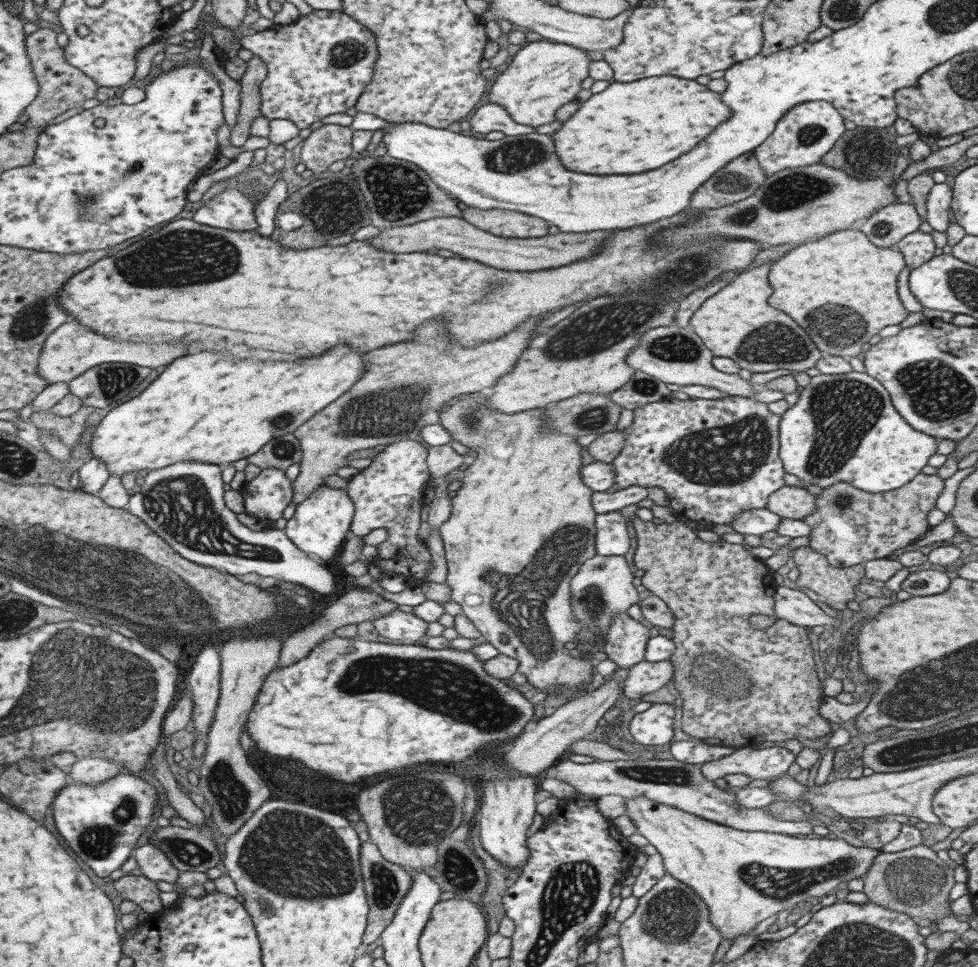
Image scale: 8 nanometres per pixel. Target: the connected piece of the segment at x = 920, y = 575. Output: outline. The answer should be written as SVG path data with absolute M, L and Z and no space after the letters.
M922 570L910 573L901 588L912 596L929 596L944 593L950 586L951 580L943 571Z

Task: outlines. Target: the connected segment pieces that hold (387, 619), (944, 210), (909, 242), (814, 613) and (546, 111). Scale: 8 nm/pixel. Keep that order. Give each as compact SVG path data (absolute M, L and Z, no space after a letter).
M398 609L390 611L383 618L372 621L376 632L390 640L401 640L405 644L417 644L426 633L427 624L417 618L414 613L403 612Z
M946 183L935 184L928 193L926 217L928 224L938 232L945 232L950 224L952 188Z
M914 231L898 241L895 246L906 261L909 270L922 266L936 254L936 246L931 234Z
M778 587L775 591L775 617L802 627L830 625L834 622L812 598L792 587Z
M550 40L534 41L530 43L526 42L523 47L516 53L506 70L504 70L502 74L496 78L496 82L494 82L494 85L490 88L490 92L488 93L488 96L486 96L486 99L490 101L488 104L500 104L501 106L504 106L506 110L508 110L510 117L515 122L518 122L524 126L530 126L536 129L538 126L542 126L542 124L553 123L556 121L556 116L554 116L554 114L558 112L558 109L562 108L564 105L577 103L578 93L582 90L582 82L584 79L590 77L588 72L588 66L590 66L590 62L590 56L588 56L586 51L580 47L570 46L569 44L554 42Z

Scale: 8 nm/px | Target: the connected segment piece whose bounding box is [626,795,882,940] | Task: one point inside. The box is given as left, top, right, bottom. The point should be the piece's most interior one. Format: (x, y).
(744, 877)

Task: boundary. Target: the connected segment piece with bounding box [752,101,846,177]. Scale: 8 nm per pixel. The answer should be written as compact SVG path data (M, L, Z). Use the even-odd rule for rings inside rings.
M804 102L780 119L773 134L752 153L768 177L786 168L810 166L821 162L822 157L843 138L844 132L844 118L828 102Z

